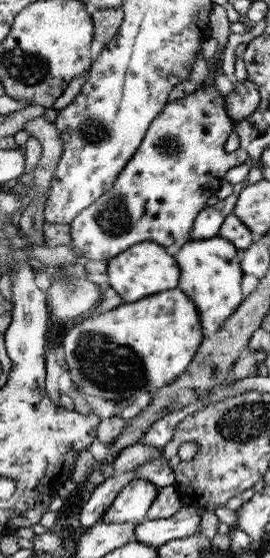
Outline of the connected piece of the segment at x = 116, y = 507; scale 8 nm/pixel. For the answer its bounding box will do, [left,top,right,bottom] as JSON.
[101,479,157,523]

